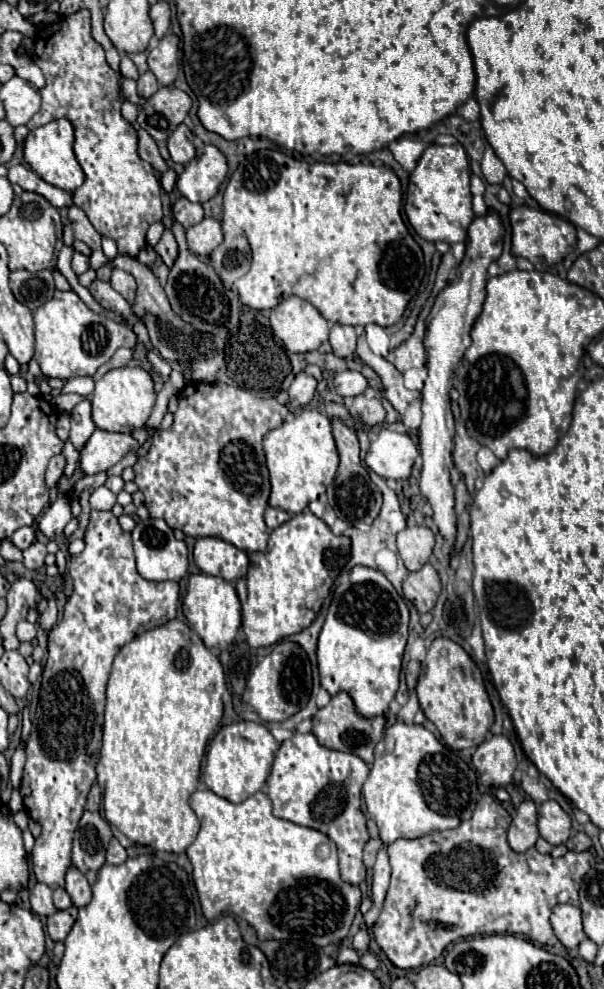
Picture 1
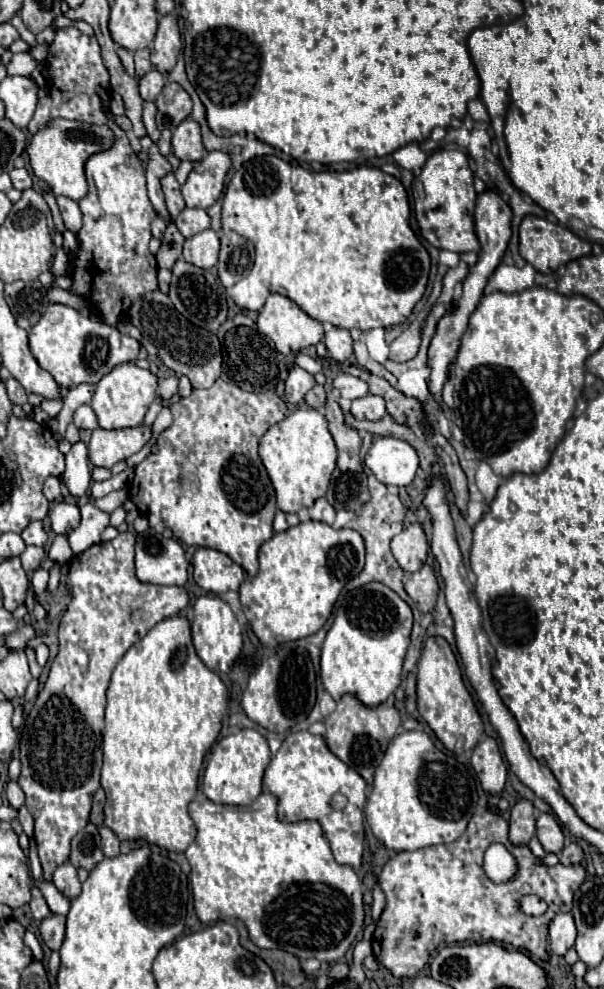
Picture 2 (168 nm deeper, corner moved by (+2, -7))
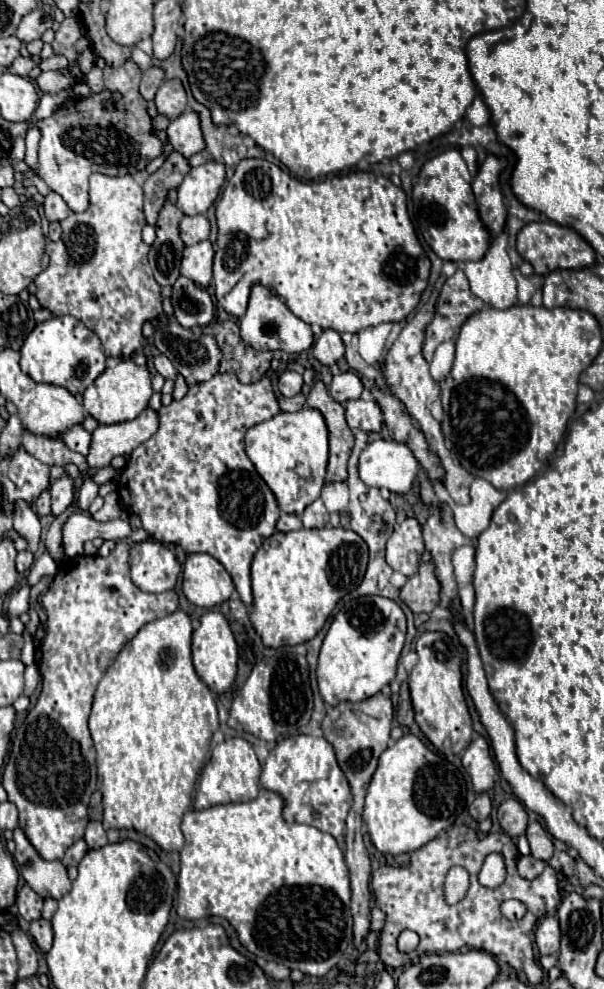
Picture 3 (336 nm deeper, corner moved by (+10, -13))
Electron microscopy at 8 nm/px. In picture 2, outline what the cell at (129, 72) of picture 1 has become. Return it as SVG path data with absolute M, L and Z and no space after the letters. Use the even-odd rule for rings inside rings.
M117 47L117 55L121 57L121 63L125 67L125 71L135 77L135 67L133 67L133 53L129 49L123 49L123 47Z

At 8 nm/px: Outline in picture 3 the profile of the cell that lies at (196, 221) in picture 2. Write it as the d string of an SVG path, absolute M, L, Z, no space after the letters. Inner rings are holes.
M183 215L179 223L179 233L185 245L195 245L209 237L209 221L205 215Z

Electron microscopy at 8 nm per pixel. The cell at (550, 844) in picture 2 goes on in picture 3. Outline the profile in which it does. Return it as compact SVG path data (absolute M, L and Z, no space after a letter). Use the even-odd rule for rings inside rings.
M529 821L527 839L529 839L529 845L531 845L531 855L535 859L549 861L553 857L553 841L539 821Z

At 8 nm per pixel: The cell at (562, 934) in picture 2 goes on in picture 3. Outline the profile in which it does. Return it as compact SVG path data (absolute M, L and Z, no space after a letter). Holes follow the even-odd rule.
M545 917L535 931L535 943L537 943L539 953L541 955L557 955L559 941L561 941L559 921L555 917Z

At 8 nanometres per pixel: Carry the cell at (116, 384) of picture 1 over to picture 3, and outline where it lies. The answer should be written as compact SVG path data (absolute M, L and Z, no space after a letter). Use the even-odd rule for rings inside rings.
M119 361L117 365L107 367L83 393L83 407L85 411L97 419L101 425L113 425L135 419L143 409L147 409L149 397L153 395L151 389L151 375L147 367L139 367L133 361Z

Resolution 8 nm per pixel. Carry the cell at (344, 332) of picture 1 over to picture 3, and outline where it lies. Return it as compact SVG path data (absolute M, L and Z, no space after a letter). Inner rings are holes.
M325 329L323 335L313 345L313 355L325 365L337 363L345 355L345 345L341 341L341 335L333 329Z

